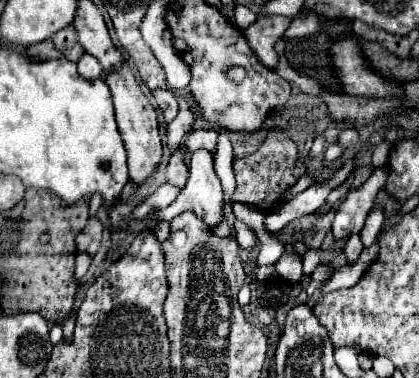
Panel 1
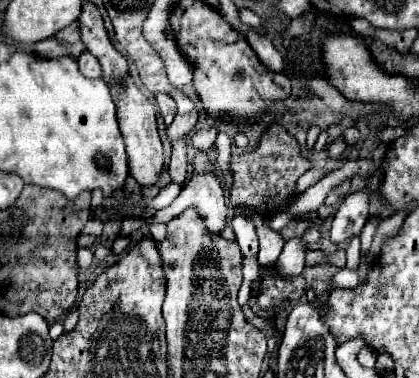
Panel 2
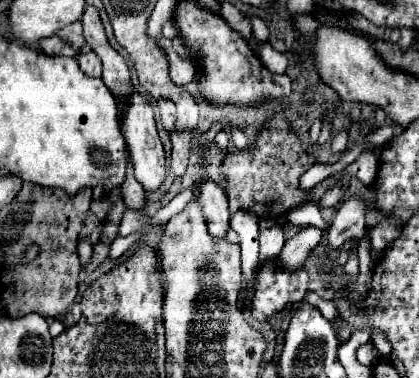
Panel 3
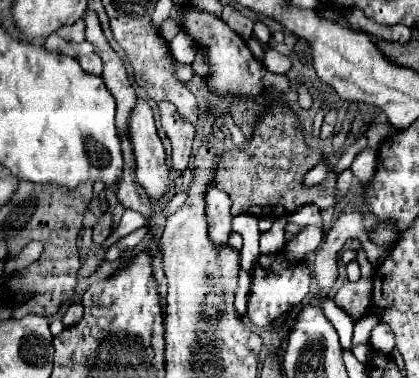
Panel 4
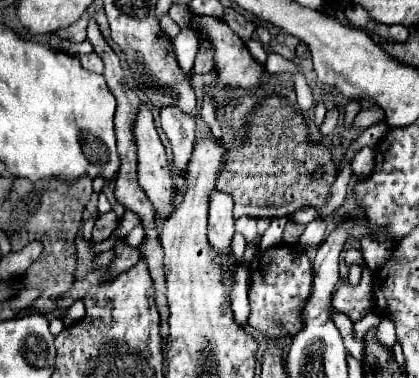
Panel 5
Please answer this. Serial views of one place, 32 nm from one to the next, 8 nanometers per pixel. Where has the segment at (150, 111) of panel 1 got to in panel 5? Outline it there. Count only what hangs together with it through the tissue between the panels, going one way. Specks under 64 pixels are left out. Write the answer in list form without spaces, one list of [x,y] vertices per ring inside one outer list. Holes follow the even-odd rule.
[[[146,104],[140,106],[138,112],[138,120],[134,124],[134,136],[136,136],[136,148],[138,148],[138,182],[144,188],[146,196],[150,198],[150,202],[156,208],[156,218],[158,220],[168,220],[168,216],[172,216],[174,212],[174,198],[176,198],[176,186],[174,186],[174,176],[172,176],[172,168],[168,166],[168,158],[164,152],[164,144],[158,138],[158,132],[154,128],[154,120],[152,114],[148,110]]]

